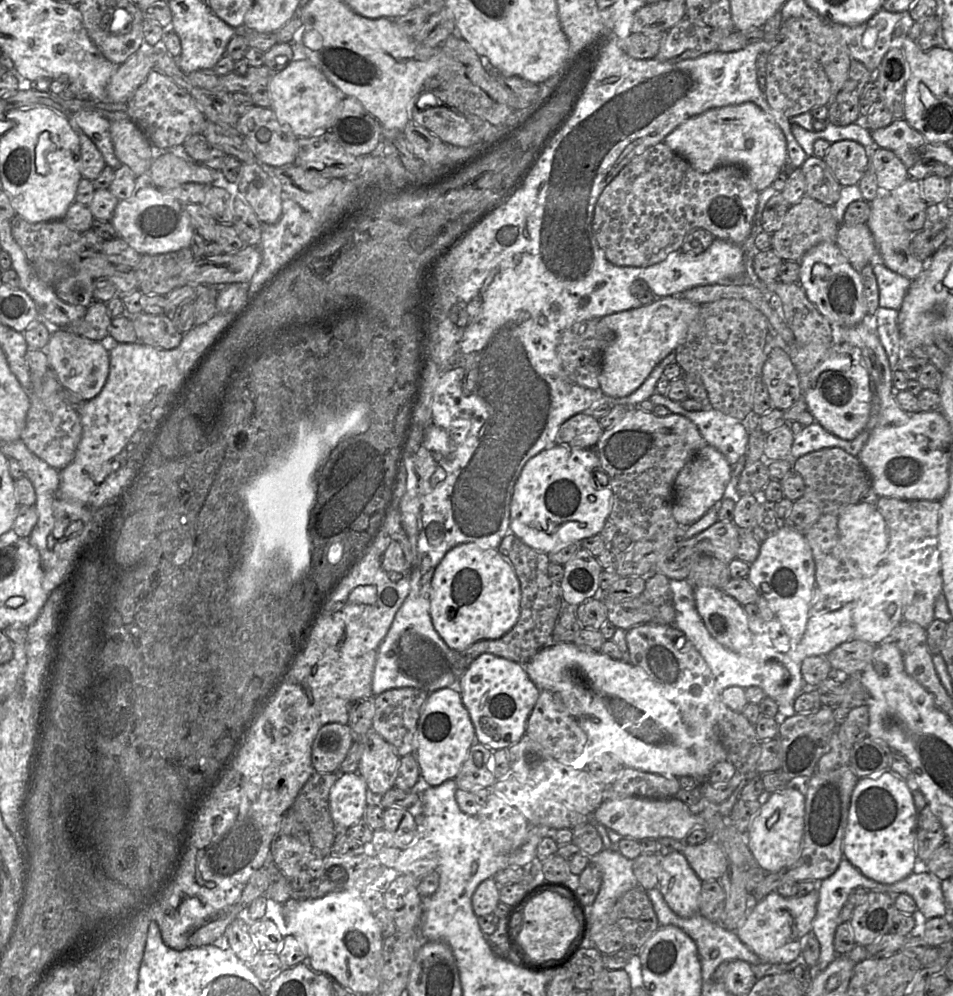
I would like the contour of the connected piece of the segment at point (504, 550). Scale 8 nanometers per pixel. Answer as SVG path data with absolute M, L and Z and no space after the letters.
M508 533L502 539L497 549L512 565L520 582L520 616L516 625L503 637L497 640L479 641L466 650L457 652L457 660L453 665L453 673L457 681L483 654L492 654L525 666L542 649L554 645L553 630L562 611L563 597L560 585L555 584L548 575L550 561L547 553L529 547L512 533Z

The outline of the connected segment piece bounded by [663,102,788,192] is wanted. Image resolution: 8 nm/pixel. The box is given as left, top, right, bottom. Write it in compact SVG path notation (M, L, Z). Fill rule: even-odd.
M752 102L712 108L691 117L668 134L663 142L701 172L722 165L739 166L759 192L771 186L777 175L784 171L788 156L783 131Z

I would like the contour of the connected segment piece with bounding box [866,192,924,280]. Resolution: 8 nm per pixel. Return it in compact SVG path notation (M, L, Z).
M881 192L870 202L870 216L866 222L876 243L881 262L890 270L908 279L916 279L923 271L923 262L911 252L912 237L915 233L909 231L901 222L898 206L891 192Z

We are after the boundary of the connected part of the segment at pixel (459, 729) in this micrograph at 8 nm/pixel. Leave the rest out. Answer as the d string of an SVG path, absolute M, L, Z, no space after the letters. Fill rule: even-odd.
M446 688L430 694L421 709L416 734L415 758L424 786L438 787L455 780L475 743L475 728L460 693Z

